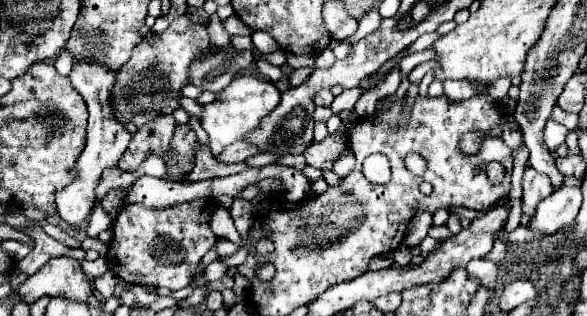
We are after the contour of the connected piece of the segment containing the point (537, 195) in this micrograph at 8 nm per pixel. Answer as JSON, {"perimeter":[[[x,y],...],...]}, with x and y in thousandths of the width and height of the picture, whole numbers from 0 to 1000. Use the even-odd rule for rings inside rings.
{"perimeter":[[[898,528],[891,554],[891,674],[908,687],[915,642],[935,623],[939,611],[942,611],[939,573],[925,547],[915,547],[911,535]]]}

